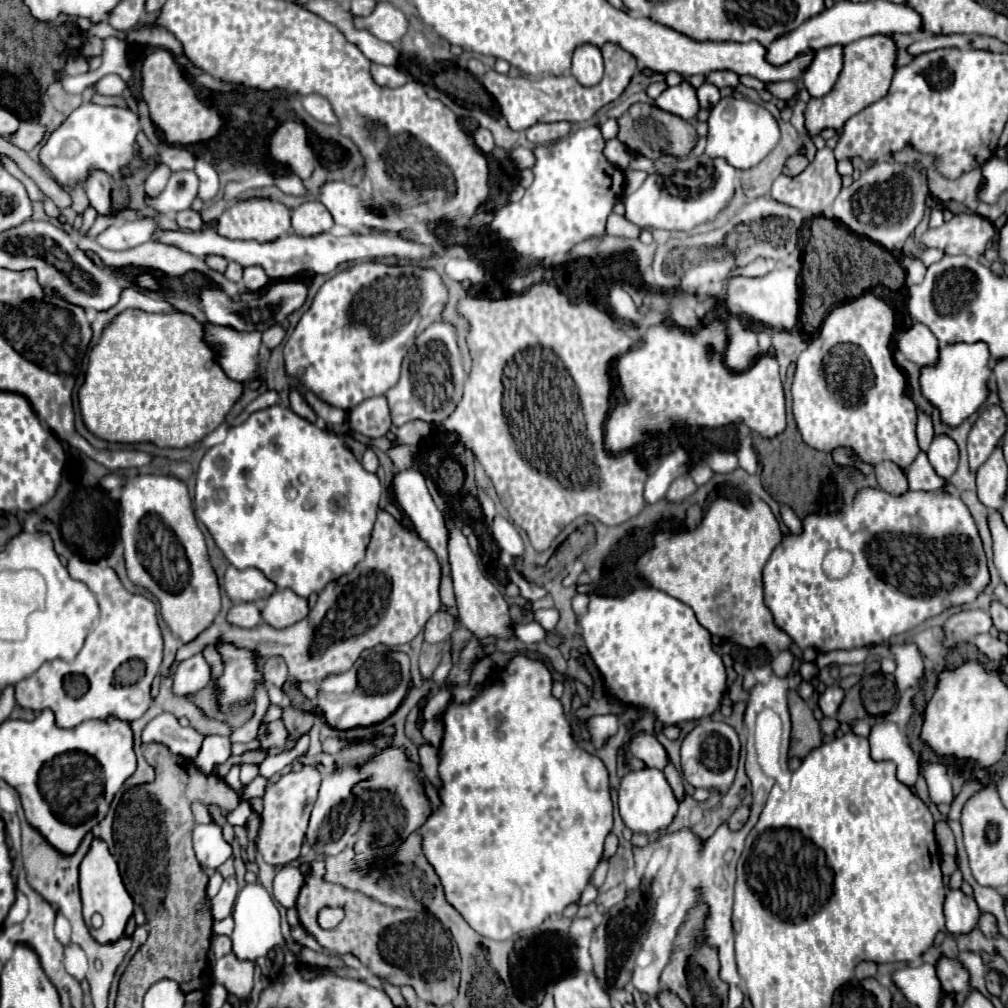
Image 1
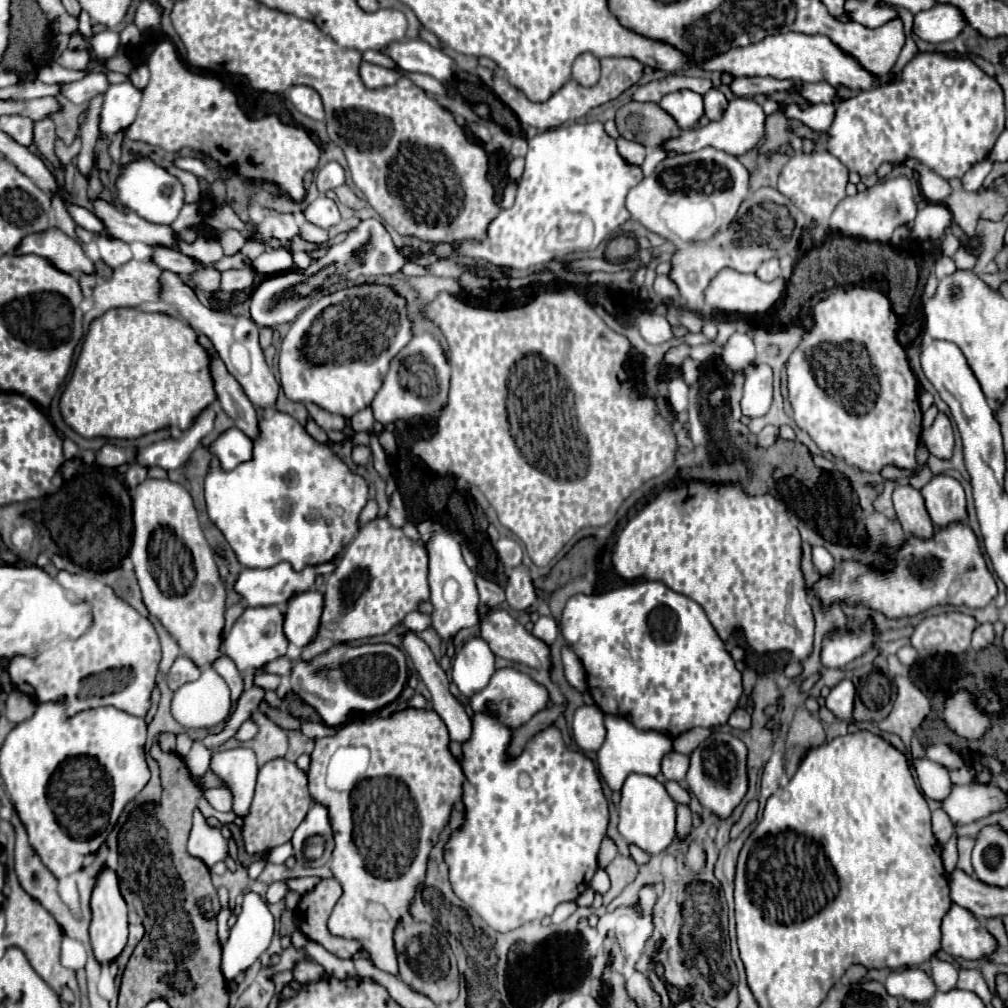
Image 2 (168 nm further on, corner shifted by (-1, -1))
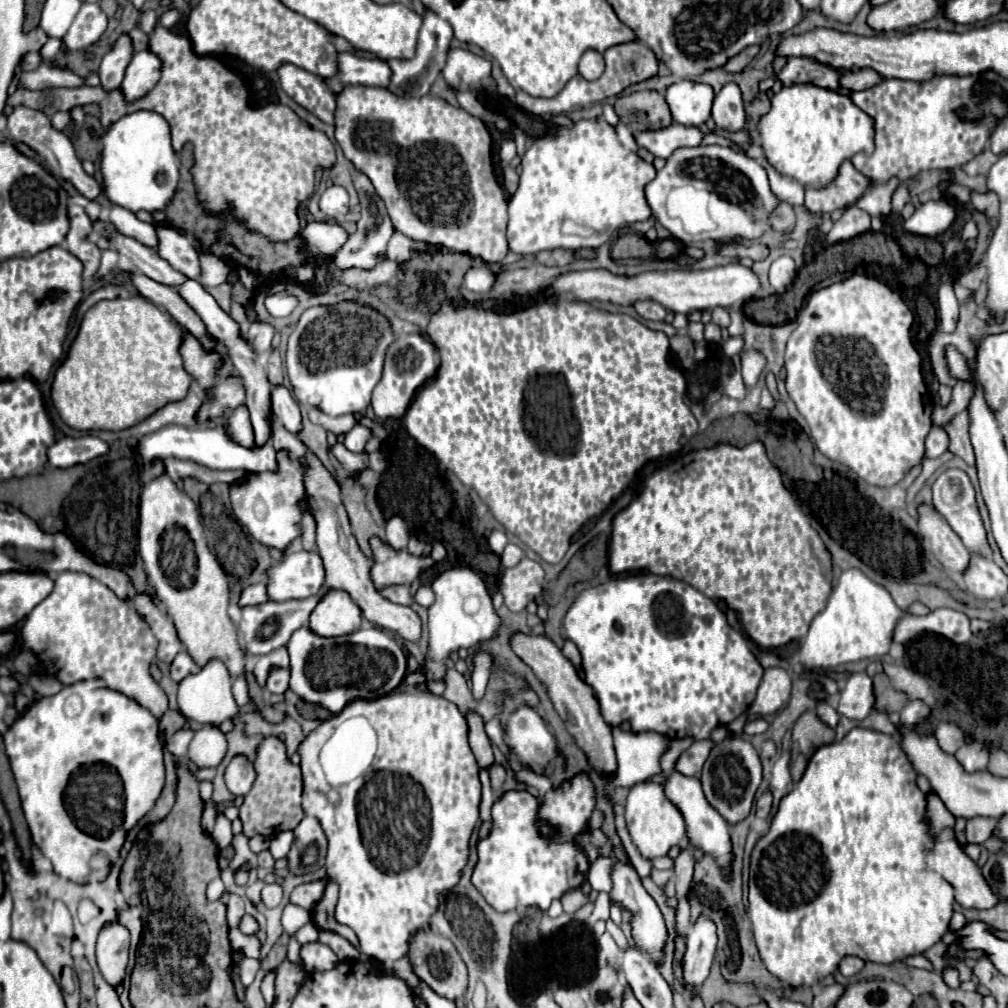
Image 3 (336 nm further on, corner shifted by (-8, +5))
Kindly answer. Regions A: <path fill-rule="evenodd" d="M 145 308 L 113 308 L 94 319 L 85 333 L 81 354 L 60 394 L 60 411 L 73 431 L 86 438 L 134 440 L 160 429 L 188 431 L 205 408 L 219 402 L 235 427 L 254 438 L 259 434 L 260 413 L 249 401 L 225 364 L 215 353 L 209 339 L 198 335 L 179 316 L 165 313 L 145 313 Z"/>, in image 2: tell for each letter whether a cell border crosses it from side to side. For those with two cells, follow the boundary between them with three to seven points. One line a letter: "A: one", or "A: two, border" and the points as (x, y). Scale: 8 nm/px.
A: two, border (198, 335), (198, 342), (211, 357), (210, 374), (218, 400)

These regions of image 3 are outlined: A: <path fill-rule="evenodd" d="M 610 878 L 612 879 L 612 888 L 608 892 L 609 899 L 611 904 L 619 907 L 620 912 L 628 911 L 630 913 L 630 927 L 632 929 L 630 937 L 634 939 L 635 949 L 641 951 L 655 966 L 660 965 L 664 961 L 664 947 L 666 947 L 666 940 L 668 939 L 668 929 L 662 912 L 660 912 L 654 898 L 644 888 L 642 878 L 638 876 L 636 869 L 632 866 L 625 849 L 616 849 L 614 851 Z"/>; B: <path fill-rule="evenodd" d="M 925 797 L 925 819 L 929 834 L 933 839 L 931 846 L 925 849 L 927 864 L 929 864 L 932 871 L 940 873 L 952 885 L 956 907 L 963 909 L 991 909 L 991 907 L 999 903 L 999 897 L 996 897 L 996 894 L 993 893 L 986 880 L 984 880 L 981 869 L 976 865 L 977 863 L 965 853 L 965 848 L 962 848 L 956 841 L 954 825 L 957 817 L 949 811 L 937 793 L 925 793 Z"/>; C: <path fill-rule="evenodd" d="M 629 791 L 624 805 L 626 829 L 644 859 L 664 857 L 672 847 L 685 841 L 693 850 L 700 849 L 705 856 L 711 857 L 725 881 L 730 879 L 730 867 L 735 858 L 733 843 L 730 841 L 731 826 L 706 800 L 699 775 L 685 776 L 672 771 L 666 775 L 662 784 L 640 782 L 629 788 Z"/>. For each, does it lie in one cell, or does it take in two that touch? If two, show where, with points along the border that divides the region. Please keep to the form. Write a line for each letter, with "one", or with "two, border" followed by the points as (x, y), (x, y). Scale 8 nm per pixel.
A: one
B: one
C: two, border (661, 784), (664, 795), (677, 808), (683, 819), (685, 841)

